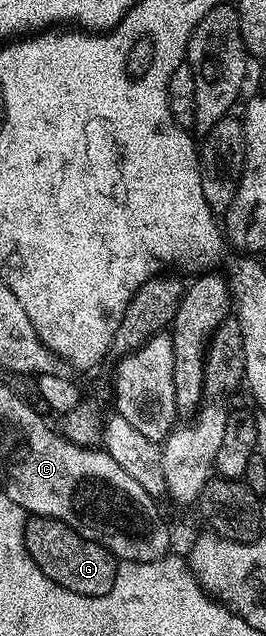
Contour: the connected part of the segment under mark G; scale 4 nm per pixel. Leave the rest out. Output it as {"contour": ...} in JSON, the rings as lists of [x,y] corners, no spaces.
{"contour":[[[28,517],[25,530],[27,550],[47,576],[78,594],[108,594],[119,571],[117,559],[104,546],[81,536],[56,518]]]}

